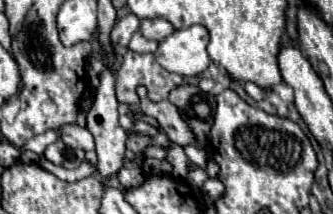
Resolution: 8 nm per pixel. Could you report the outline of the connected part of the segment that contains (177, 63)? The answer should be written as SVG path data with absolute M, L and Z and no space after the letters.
M191 25L161 41L155 51L155 59L171 73L195 77L201 75L211 63L207 55L207 43L209 31L203 25Z

